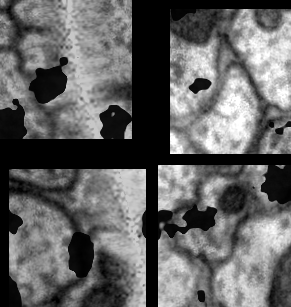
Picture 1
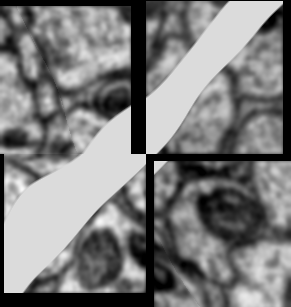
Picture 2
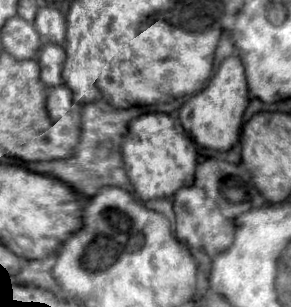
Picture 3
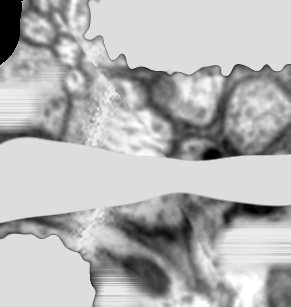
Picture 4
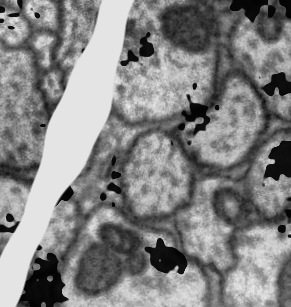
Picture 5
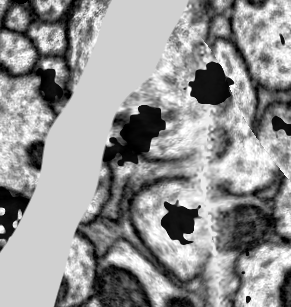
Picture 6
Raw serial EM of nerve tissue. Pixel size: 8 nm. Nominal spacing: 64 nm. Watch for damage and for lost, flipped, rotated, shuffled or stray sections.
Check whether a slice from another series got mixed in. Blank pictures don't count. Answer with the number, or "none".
none

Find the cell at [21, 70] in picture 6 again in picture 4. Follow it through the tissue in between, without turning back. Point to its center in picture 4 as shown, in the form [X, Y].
[37, 30]

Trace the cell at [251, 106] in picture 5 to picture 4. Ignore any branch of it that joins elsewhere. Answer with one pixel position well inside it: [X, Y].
[195, 93]

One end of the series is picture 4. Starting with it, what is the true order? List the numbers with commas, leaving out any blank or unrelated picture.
4, 1, 3, 5, 2, 6

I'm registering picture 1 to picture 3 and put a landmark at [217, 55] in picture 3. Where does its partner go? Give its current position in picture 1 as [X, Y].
[219, 65]

